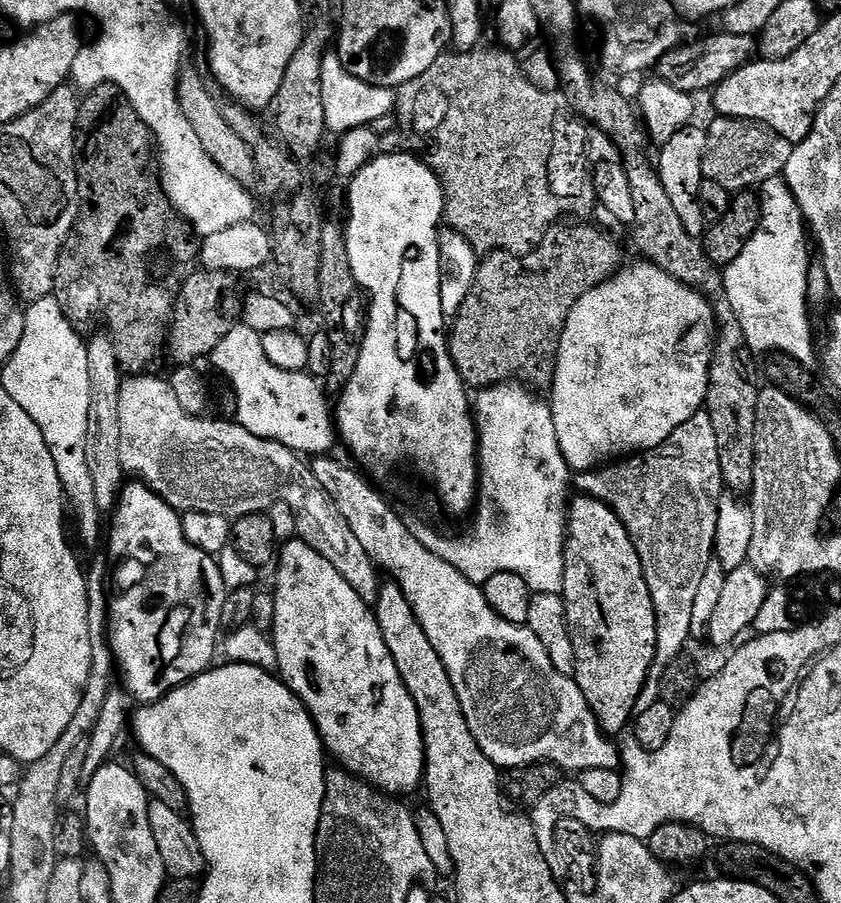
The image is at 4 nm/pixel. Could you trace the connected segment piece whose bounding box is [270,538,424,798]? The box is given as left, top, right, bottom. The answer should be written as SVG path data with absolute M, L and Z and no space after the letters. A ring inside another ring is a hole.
M299 538L287 541L279 549L275 568L276 600L270 639L277 652L277 669L311 714L331 759L333 756L339 767L390 796L404 798L407 792L419 789L424 779L424 732L420 728L420 715L402 678L393 675L392 655L382 638L375 611L326 558ZM388 675L393 675L392 680L380 680Z

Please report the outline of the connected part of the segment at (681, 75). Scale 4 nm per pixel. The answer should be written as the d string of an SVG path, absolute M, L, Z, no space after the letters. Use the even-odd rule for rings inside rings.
M723 30L717 32L717 36L704 36L701 40L694 41L693 44L684 42L679 47L670 50L655 64L655 75L670 86L674 86L674 90L693 94L704 91L707 93L757 55L758 40L756 36L730 34Z

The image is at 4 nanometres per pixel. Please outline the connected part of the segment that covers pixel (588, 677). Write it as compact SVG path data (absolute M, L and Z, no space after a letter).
M573 495L566 508L564 538L564 617L574 646L576 671L574 679L586 698L586 706L594 714L600 731L616 738L629 727L637 711L636 699L644 688L648 671L653 671L656 644L656 611L642 574L642 562L634 542L622 522L603 502L592 496Z

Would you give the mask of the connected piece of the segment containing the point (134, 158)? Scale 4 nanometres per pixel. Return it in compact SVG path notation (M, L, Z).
M103 84L83 97L78 125L78 146L72 150L72 173L76 186L77 217L74 218L71 234L64 239L64 245L60 251L58 266L56 267L54 295L69 320L77 325L83 326L91 316L101 316L108 323L107 335L112 338L112 345L118 356L121 369L128 374L147 373L151 369L148 367L159 358L160 352L162 356L166 348L168 329L172 323L172 312L176 309L176 300L180 296L186 278L190 278L197 272L200 258L200 244L194 235L192 226L179 215L175 206L168 200L161 184L161 177L154 171L154 154L152 158L152 152L154 153L154 139L151 130L146 122L142 122L137 110L134 110L130 98L126 98L126 94L117 84Z

